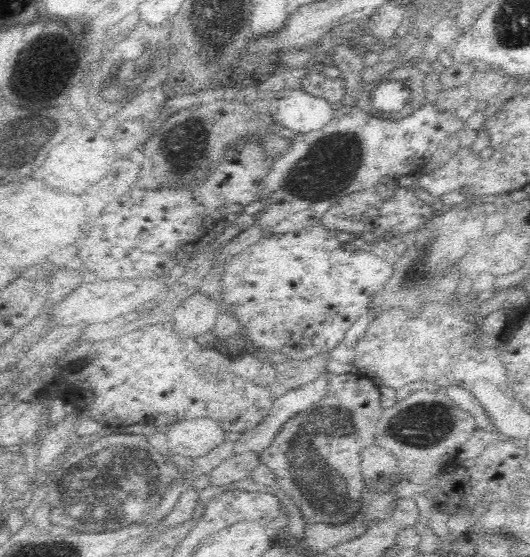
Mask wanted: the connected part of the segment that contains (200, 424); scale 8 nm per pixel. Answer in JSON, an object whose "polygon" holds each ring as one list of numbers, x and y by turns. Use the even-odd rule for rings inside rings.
{"polygon":[[210,418,181,419,166,430,168,454,175,458,206,456,210,450,226,442,227,431]]}

